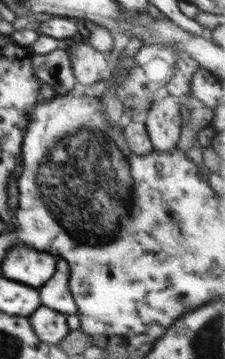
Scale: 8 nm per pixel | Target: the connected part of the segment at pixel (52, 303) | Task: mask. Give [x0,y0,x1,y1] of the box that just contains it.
[39,261,77,316]

